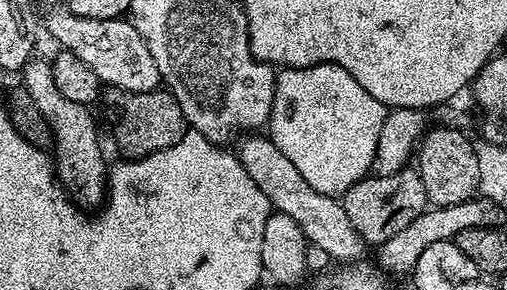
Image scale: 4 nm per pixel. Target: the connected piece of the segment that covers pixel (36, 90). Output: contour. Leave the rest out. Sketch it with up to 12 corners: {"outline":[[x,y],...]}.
{"outline":[[49,61],[20,71],[54,134],[52,165],[82,208],[103,205],[108,161],[90,106],[56,88]]}

